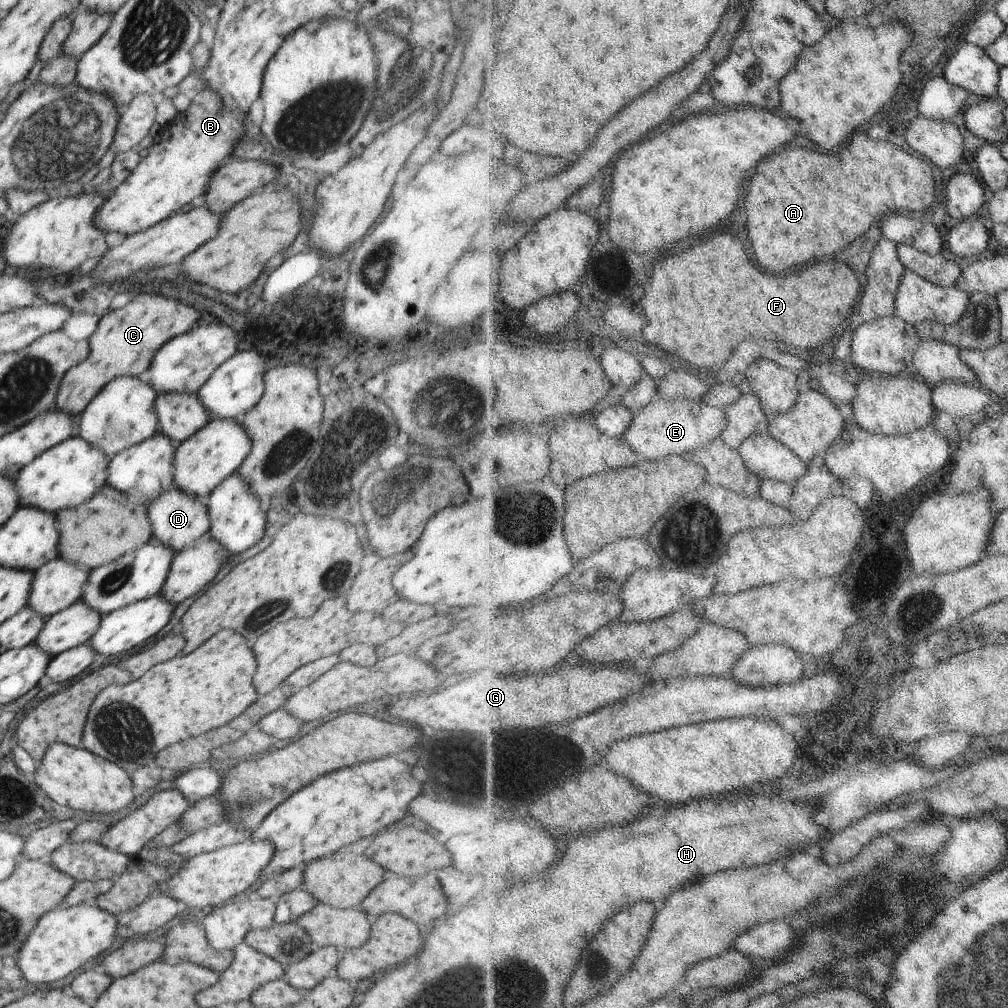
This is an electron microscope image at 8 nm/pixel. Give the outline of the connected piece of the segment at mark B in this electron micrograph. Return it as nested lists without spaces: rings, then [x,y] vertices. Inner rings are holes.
[[[206,89],[200,91],[197,96],[194,96],[188,110],[178,113],[170,123],[160,128],[160,132],[153,138],[153,146],[148,149],[148,156],[141,158],[134,172],[118,185],[110,197],[96,210],[94,226],[104,230],[106,234],[118,232],[128,236],[151,228],[158,222],[176,215],[186,204],[199,201],[208,192],[208,182],[212,174],[221,168],[220,162],[232,157],[235,147],[246,130],[243,121],[241,116],[222,108],[220,96],[216,92]]]

